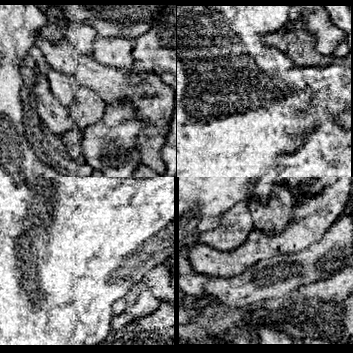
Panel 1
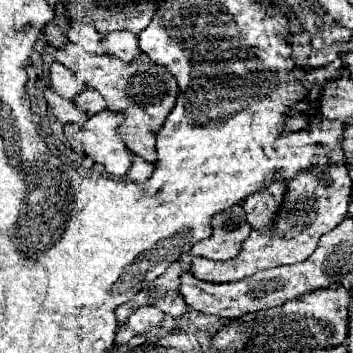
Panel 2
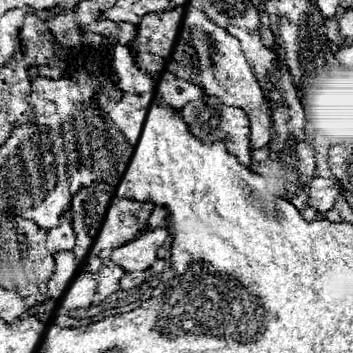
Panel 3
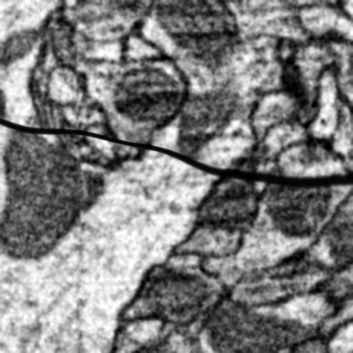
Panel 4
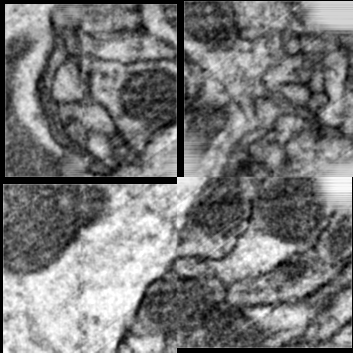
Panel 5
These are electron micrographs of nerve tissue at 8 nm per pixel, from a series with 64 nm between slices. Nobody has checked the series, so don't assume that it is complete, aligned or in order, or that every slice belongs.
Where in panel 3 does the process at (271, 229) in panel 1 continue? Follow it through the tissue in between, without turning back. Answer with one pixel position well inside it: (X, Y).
(174, 92)

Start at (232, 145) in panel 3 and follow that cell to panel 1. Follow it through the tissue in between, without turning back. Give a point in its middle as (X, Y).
(235, 227)

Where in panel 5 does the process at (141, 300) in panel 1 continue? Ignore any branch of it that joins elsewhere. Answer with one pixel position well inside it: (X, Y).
(146, 348)

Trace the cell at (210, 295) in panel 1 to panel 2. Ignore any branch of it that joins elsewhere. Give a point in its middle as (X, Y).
(337, 255)

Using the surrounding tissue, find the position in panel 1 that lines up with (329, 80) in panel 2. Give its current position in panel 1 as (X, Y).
(326, 86)

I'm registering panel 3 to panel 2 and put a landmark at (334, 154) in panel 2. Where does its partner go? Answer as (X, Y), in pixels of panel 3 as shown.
(152, 25)

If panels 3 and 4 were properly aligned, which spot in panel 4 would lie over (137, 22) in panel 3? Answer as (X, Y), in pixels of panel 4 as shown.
(334, 153)

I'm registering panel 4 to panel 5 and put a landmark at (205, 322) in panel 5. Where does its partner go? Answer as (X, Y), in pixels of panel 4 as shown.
(208, 323)

